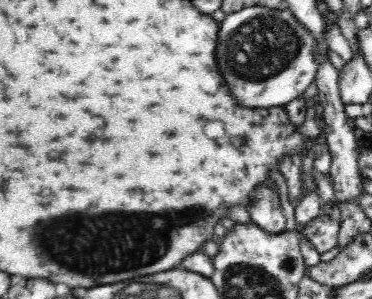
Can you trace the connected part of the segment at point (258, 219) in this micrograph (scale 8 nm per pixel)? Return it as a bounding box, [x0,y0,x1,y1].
[248,183,286,234]

